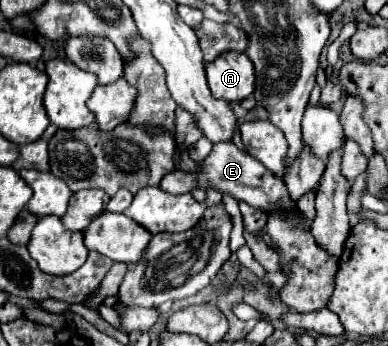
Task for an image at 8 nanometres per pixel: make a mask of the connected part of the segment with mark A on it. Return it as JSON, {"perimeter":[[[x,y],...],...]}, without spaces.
{"perimeter":[[[224,53],[216,61],[206,65],[208,87],[212,97],[228,103],[240,103],[254,93],[254,69],[252,61],[242,53]]]}

